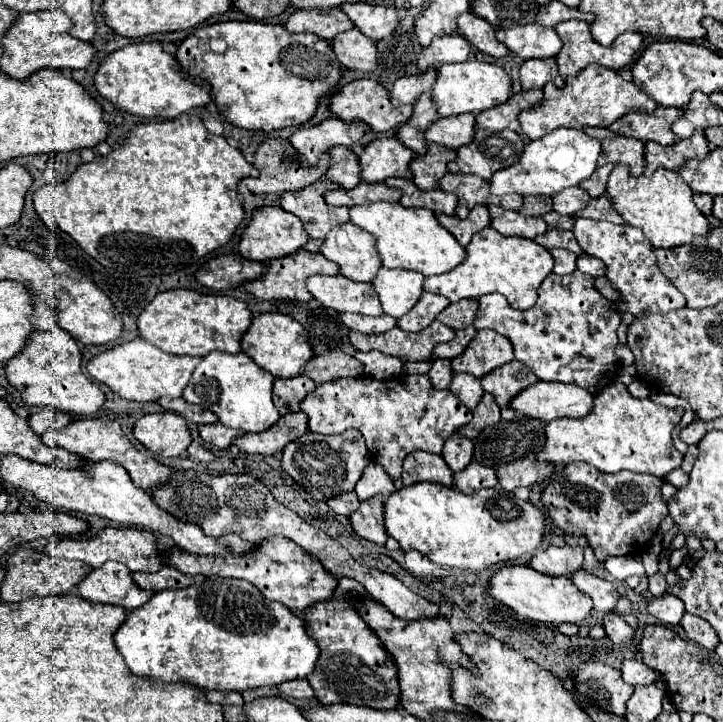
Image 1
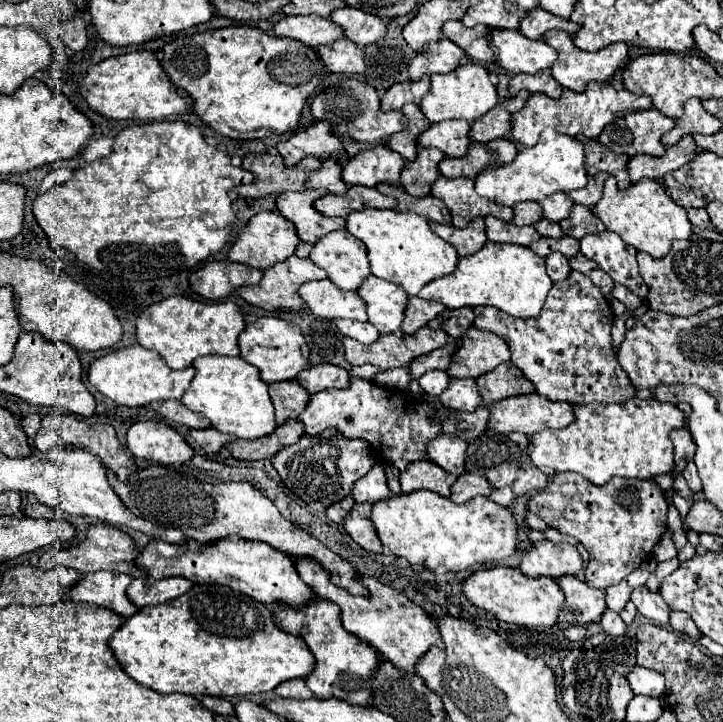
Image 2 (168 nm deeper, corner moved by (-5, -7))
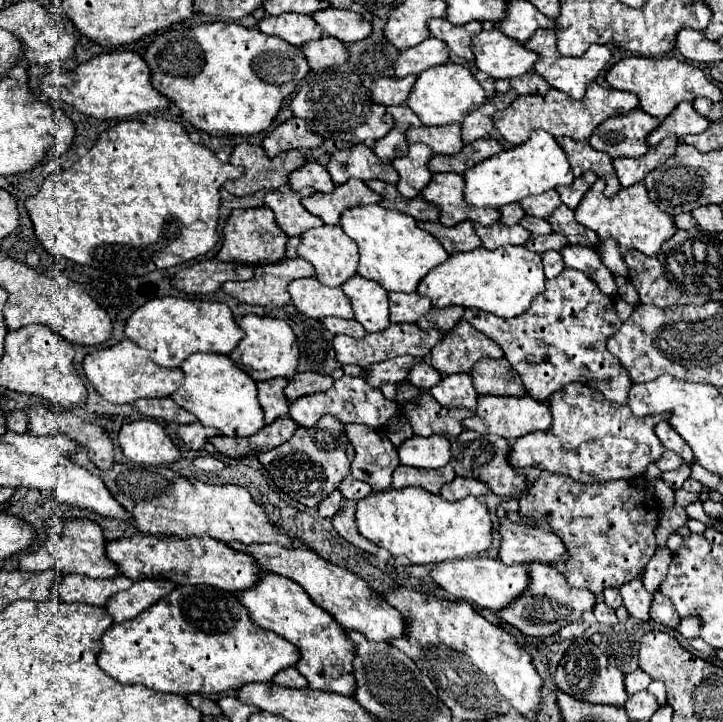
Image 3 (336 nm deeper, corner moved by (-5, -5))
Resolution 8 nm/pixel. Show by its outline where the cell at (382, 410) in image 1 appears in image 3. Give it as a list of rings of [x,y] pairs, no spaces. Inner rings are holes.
[[[344,375],[342,379],[334,381],[332,389],[322,391],[322,393],[312,393],[304,395],[290,405],[290,417],[300,425],[300,427],[314,427],[316,421],[324,415],[334,415],[338,417],[344,425],[346,423],[358,423],[358,425],[368,425],[372,429],[380,429],[386,419],[392,419],[392,415],[398,415],[398,405],[386,397],[382,397],[380,389],[372,387],[368,381]]]

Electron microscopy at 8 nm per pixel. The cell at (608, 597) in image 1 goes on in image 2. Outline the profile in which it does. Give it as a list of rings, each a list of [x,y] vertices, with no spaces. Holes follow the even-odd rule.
[[[574,575],[556,577],[556,585],[564,591],[564,607],[560,607],[558,623],[584,625],[594,623],[606,611],[604,591],[590,589],[584,581]]]

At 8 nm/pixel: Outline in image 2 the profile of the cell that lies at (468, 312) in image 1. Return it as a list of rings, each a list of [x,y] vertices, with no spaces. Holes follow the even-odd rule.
[[[462,307],[462,309],[444,309],[440,315],[436,315],[436,319],[432,319],[428,323],[430,329],[442,329],[446,331],[450,337],[460,339],[468,327],[474,321],[474,311],[470,307]]]

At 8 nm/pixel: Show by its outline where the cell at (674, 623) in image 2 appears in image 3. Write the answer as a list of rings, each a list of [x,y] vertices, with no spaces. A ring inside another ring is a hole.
[[[654,591],[654,601],[652,601],[650,617],[656,623],[662,623],[668,629],[678,629],[678,625],[680,625],[680,617],[676,613],[676,607],[672,605],[672,601],[668,597],[664,597],[658,591]]]

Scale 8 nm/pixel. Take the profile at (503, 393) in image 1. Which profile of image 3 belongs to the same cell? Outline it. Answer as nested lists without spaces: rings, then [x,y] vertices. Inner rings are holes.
[[[504,357],[480,359],[470,371],[470,375],[474,389],[480,395],[514,395],[514,397],[526,395],[520,375],[512,369],[512,365]]]

